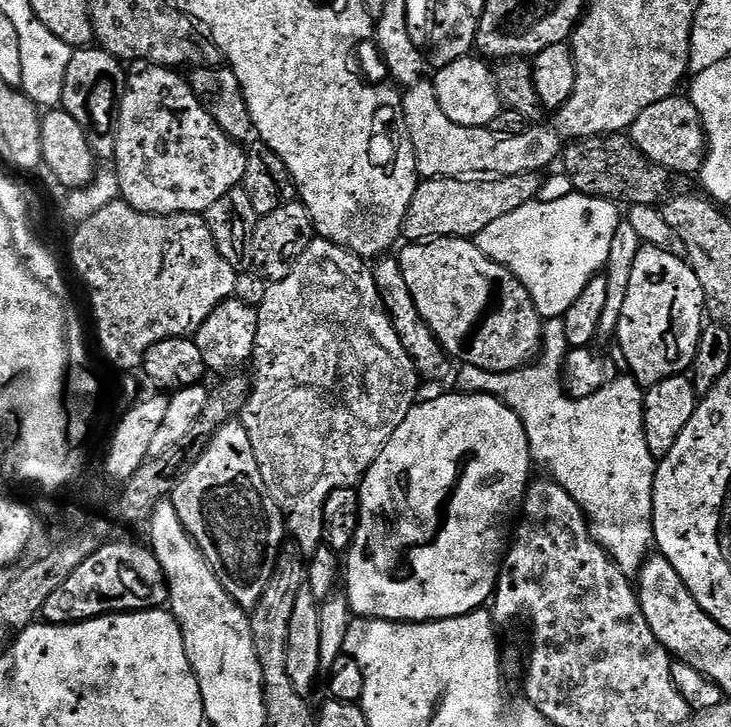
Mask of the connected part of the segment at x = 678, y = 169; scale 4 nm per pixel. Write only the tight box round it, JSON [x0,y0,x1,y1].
[628,94,707,175]

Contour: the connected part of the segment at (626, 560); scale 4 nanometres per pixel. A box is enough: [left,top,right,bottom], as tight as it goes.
[456,319,658,574]

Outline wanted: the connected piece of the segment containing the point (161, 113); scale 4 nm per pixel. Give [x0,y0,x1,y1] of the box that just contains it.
[114,62,248,216]

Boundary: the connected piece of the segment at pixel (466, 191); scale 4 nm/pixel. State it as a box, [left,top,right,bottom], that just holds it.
[403,172,541,242]

